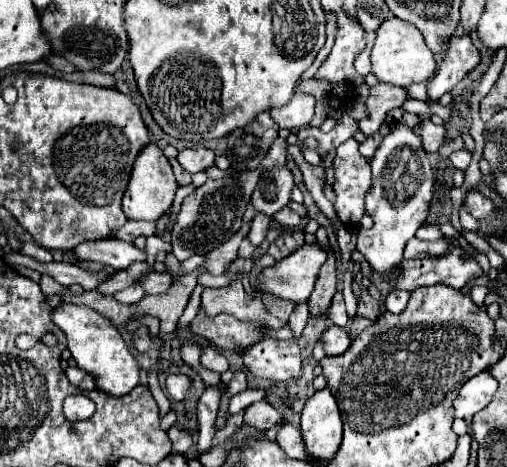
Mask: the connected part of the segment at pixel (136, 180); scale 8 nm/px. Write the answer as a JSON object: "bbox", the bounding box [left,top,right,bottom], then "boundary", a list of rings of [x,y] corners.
{"bbox":[122,142,178,220],"boundary":[[[150,142],[136,156],[130,182],[128,182],[124,200],[122,200],[122,210],[126,212],[130,220],[158,220],[172,206],[176,190],[178,190],[178,184],[172,174],[170,162],[162,154],[162,150],[154,142]]]}

